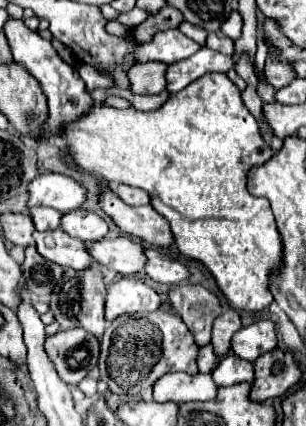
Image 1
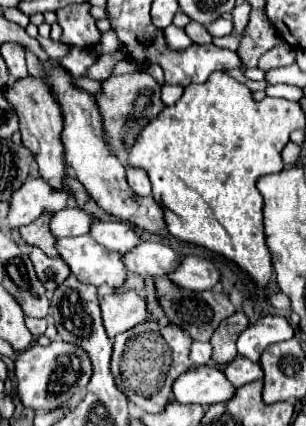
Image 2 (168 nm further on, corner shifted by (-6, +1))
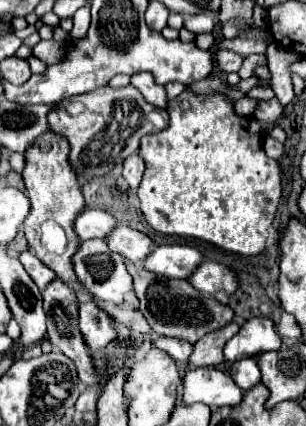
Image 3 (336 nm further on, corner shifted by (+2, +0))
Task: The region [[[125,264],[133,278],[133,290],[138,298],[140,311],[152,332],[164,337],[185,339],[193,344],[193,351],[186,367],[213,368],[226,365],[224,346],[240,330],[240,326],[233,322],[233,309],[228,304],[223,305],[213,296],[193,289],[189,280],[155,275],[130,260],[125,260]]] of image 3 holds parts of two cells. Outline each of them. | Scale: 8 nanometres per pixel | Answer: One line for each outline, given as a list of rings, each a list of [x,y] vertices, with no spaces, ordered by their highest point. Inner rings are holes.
[[[125,260],[127,270],[133,278],[133,290],[139,301],[140,311],[144,314],[152,332],[164,336],[181,338],[190,344],[196,344],[204,335],[220,330],[227,323],[233,322],[234,311],[229,305],[223,305],[209,294],[193,289],[189,280],[170,279],[155,275]]]
[[[227,323],[220,330],[211,331],[208,335],[201,337],[193,344],[193,351],[188,358],[186,367],[191,368],[213,368],[226,365],[223,354],[224,346],[240,330],[235,323]]]

